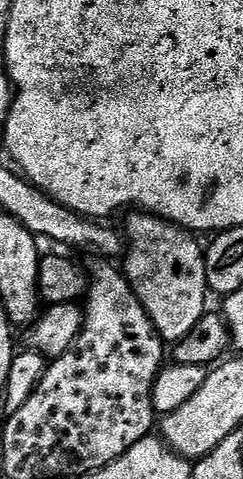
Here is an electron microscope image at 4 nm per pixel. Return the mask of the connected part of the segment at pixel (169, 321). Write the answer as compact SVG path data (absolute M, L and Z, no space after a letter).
M132 212L128 218L128 230L126 229L127 250L123 259L123 273L132 284L132 290L138 296L142 308L150 316L154 328L164 339L165 343L175 344L180 342L202 321L206 313L210 291L206 280L206 260L204 259L206 250L203 245L199 246L195 242L193 235L189 231L181 230L172 222L165 218L149 216L144 212Z

